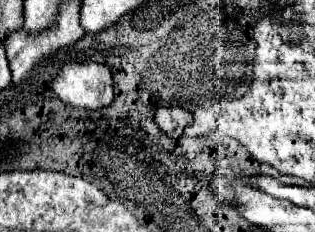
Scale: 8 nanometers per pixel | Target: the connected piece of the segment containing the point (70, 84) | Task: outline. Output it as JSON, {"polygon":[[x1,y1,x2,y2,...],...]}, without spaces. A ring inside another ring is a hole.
{"polygon":[[64,63,50,87,72,107,102,109,114,101,112,69,102,63]]}

